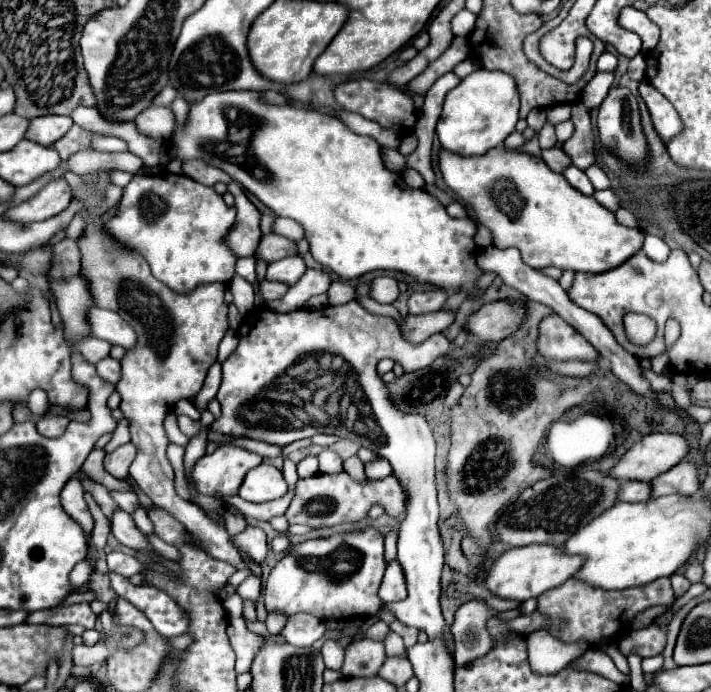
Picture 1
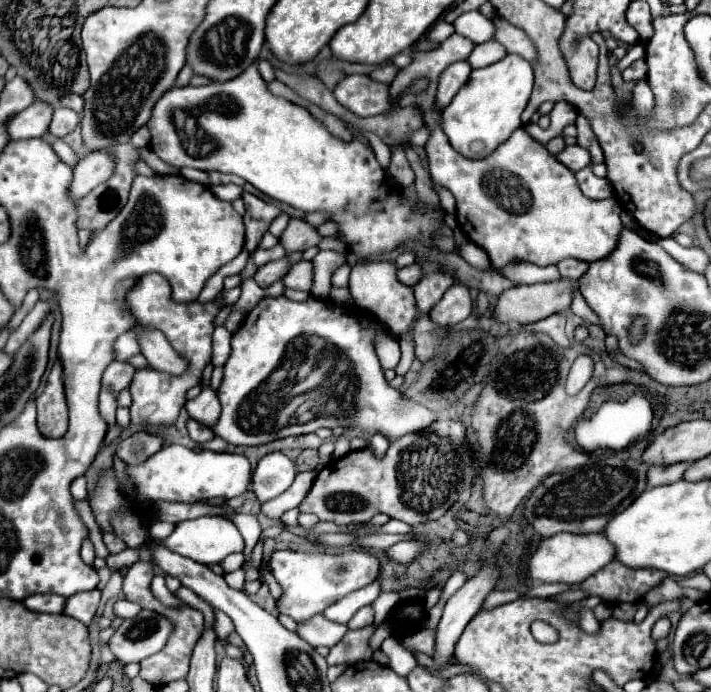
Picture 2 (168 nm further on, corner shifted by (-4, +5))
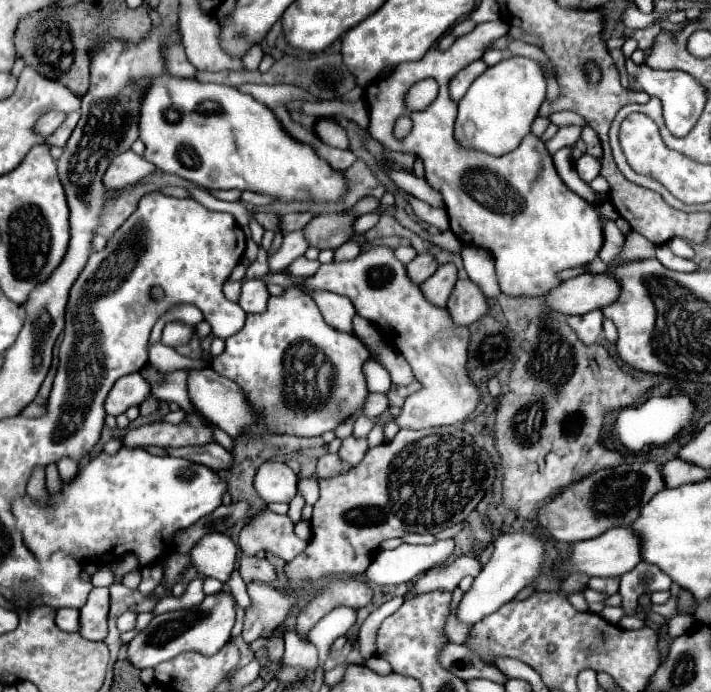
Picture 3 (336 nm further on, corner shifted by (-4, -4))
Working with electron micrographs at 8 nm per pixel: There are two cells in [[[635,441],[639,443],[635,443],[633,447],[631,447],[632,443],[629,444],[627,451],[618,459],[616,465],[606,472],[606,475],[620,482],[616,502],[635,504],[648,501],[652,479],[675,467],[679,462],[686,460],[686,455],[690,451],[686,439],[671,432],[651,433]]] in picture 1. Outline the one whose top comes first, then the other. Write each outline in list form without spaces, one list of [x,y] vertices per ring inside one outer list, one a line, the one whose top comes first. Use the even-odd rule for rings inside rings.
[[[657,432],[645,435],[643,438],[635,440],[635,445],[632,443],[627,447],[627,451],[620,457],[614,467],[606,472],[606,475],[613,477],[619,482],[623,481],[640,481],[651,482],[654,477],[665,473],[668,469],[675,467],[679,462],[686,460],[686,455],[690,448],[686,439],[681,435],[673,434],[671,432]]]
[[[623,481],[617,491],[616,502],[642,503],[650,499],[650,482]]]

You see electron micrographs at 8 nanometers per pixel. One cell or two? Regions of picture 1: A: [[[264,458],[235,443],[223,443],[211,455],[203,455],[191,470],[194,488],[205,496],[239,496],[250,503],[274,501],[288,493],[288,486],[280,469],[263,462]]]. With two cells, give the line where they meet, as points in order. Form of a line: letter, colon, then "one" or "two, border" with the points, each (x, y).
A: two, border (262, 462), (251, 468), (244, 475), (237, 491), (238, 495)

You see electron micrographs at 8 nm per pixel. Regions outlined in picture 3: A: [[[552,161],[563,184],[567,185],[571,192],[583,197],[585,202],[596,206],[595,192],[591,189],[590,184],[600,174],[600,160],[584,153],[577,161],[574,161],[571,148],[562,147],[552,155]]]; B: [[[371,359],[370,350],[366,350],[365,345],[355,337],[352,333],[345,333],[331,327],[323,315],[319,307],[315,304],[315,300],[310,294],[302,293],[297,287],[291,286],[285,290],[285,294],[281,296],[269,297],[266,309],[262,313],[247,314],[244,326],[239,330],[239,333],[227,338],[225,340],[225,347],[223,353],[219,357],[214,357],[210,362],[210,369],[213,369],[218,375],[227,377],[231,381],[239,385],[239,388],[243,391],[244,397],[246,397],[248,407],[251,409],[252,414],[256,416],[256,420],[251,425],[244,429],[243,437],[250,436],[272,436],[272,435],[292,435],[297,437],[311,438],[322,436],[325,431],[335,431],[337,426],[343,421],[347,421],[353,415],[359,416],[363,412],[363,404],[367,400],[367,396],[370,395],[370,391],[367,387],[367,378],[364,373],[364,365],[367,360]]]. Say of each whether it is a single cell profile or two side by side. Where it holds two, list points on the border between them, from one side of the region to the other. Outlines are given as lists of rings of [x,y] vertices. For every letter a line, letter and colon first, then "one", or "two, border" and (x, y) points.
A: two, border (574, 161), (574, 168), (577, 174), (589, 184)
B: one

